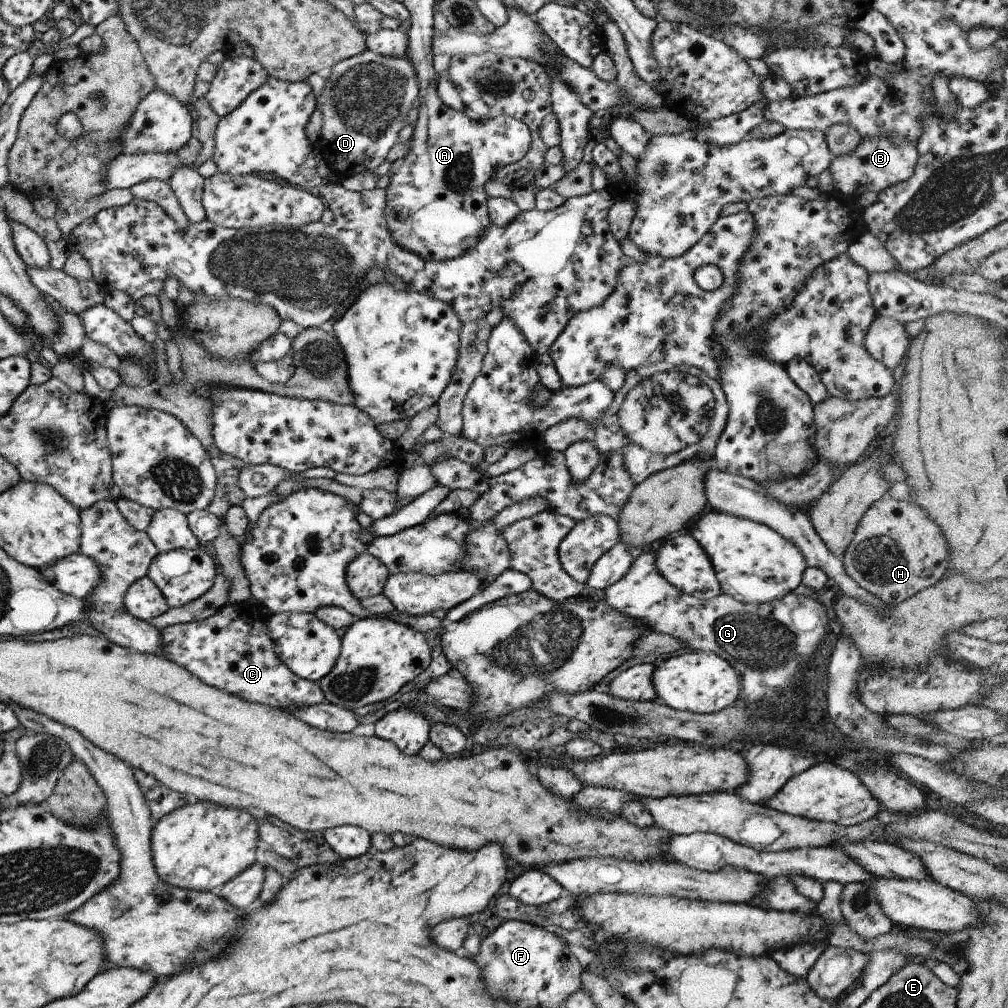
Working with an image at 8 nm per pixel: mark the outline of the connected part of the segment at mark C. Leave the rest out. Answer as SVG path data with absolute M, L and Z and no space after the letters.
M250 601L228 602L204 620L163 628L163 656L189 670L204 684L251 703L275 709L301 709L326 702L319 681L296 676L277 657L266 619L264 609Z

